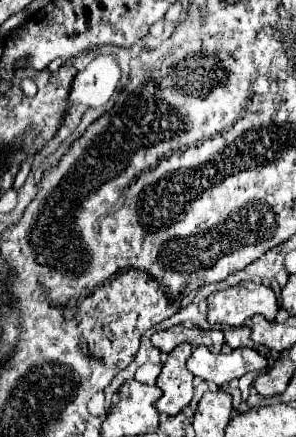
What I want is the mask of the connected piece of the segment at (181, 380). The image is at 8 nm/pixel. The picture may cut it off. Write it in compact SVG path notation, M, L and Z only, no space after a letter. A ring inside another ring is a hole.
M183 343L169 353L167 363L163 365L161 375L157 377L157 385L163 391L163 397L155 403L159 413L177 415L185 405L189 405L193 397L193 375L187 371L185 363L191 357L193 347Z

